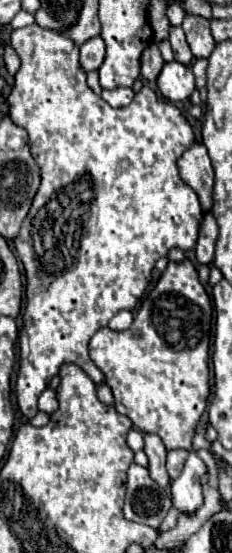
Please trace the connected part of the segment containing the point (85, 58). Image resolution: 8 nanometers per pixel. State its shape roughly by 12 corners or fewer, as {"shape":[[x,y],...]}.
{"shape":[[100,36],[80,46],[80,66],[86,72],[98,70],[106,54]]}

